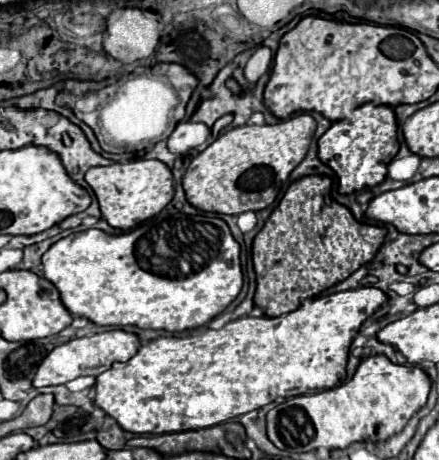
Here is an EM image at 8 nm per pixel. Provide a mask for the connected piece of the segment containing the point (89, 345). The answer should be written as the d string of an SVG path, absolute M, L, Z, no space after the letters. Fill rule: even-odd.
M105 330L93 336L83 336L69 340L61 346L57 346L41 364L39 370L33 378L33 386L55 386L55 384L65 384L73 378L79 376L99 376L101 372L109 370L113 362L127 362L135 352L139 350L141 342L137 334L125 332L125 330Z

